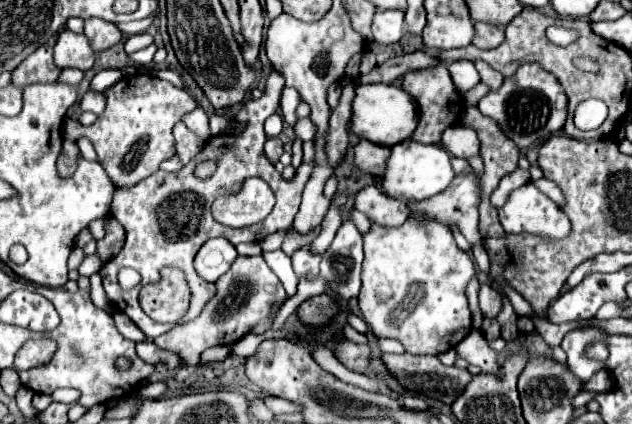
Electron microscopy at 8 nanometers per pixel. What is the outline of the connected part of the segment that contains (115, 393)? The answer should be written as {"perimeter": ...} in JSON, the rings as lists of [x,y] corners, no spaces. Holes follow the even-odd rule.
{"perimeter":[[[43,288],[43,296],[53,302],[61,324],[45,332],[45,338],[51,338],[57,342],[57,350],[53,358],[45,366],[31,368],[27,372],[21,372],[23,384],[31,388],[33,392],[39,394],[53,394],[57,388],[75,388],[81,392],[77,404],[91,408],[95,404],[105,404],[109,400],[121,398],[123,394],[127,396],[131,388],[135,388],[139,382],[147,380],[151,372],[155,370],[151,364],[145,364],[141,358],[135,354],[135,342],[125,340],[111,318],[105,310],[99,310],[91,298],[89,292],[79,290],[75,294],[63,290],[63,288]],[[117,358],[129,358],[131,366],[127,370],[117,368]]]}

